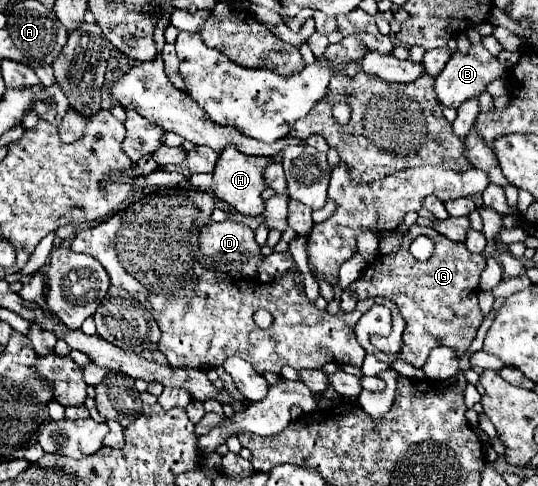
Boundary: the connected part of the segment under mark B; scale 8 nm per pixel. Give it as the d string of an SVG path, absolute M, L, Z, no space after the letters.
M472 44L470 50L466 54L462 54L460 50L456 50L450 60L446 62L444 70L436 76L436 96L444 106L452 106L458 108L466 98L474 98L480 96L480 92L496 78L502 78L504 74L504 66L498 62L496 56L492 56L482 44Z

